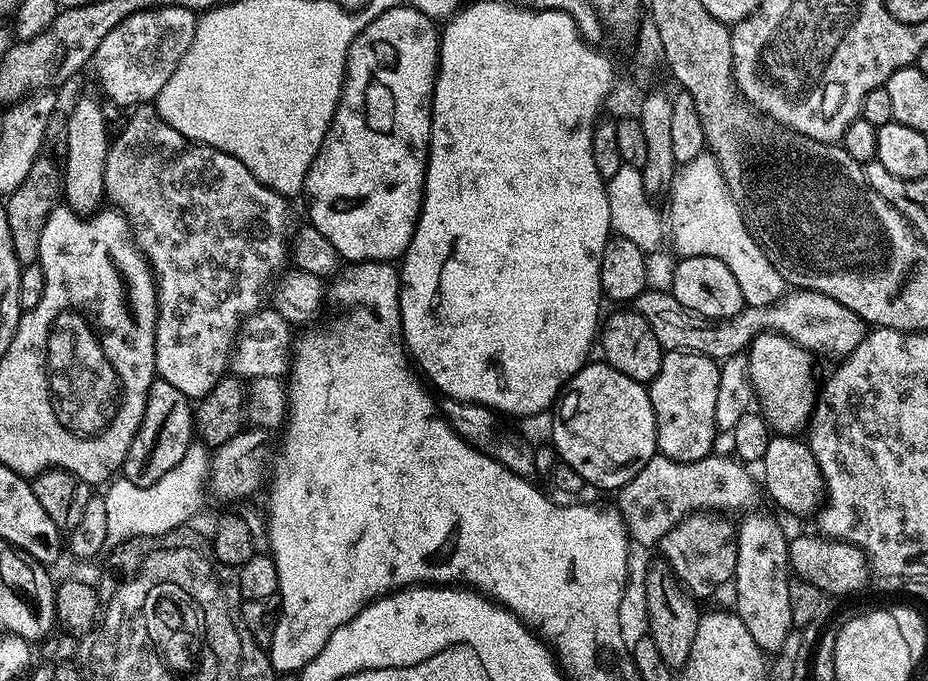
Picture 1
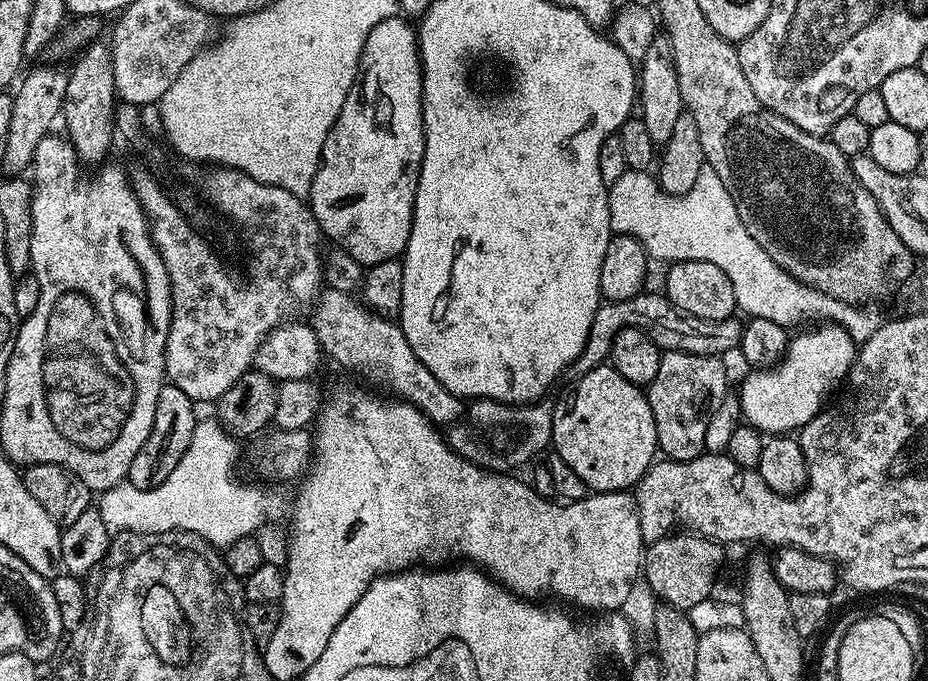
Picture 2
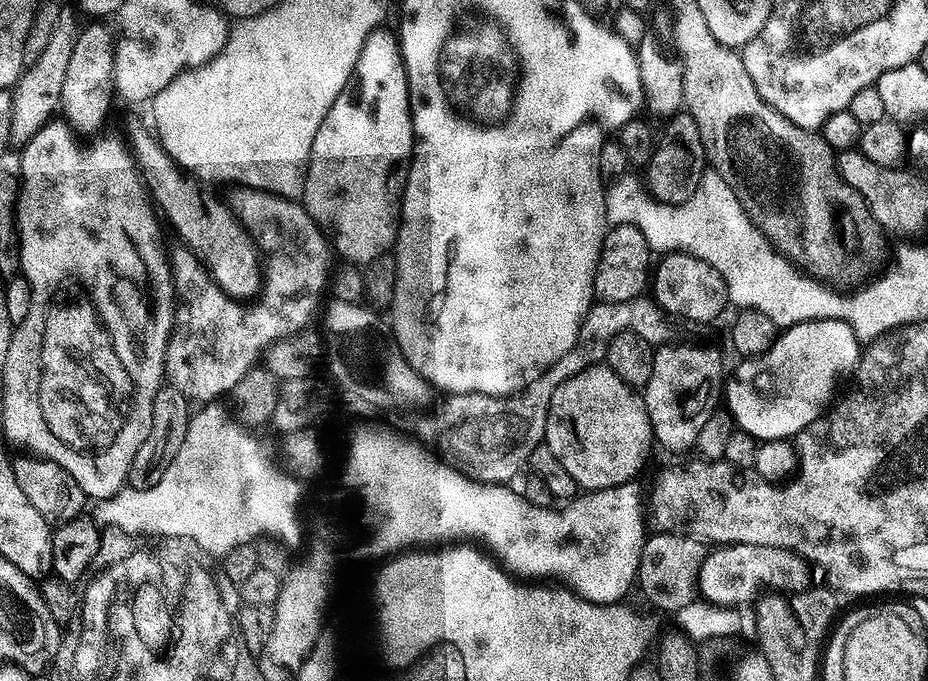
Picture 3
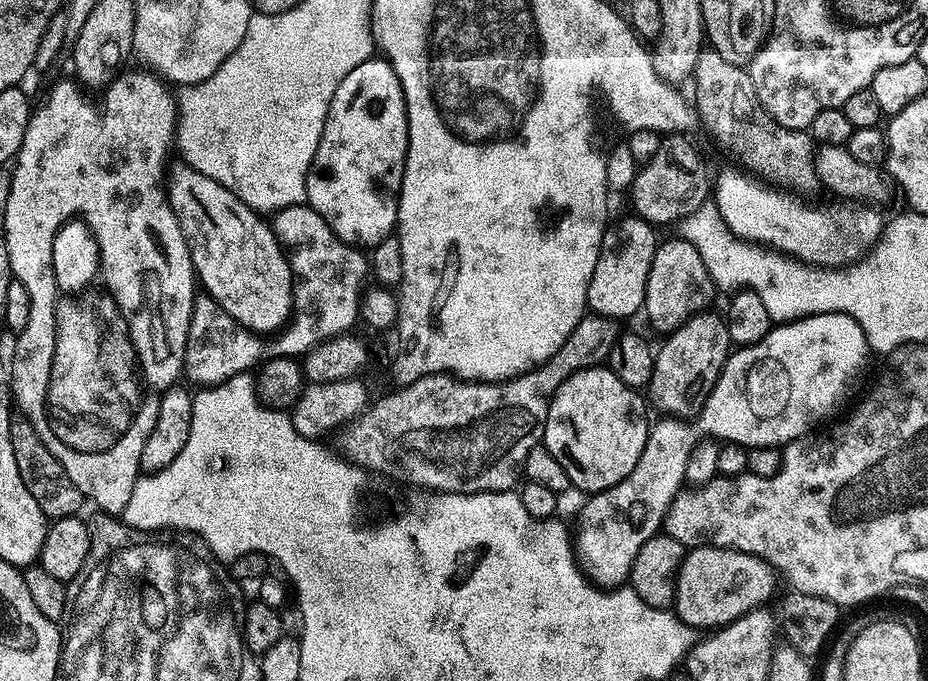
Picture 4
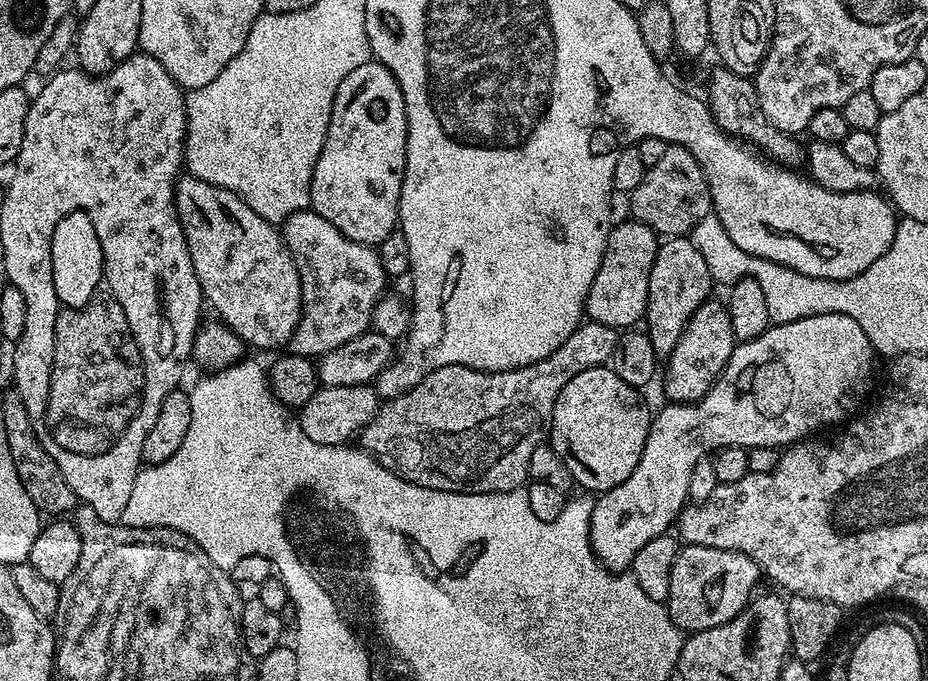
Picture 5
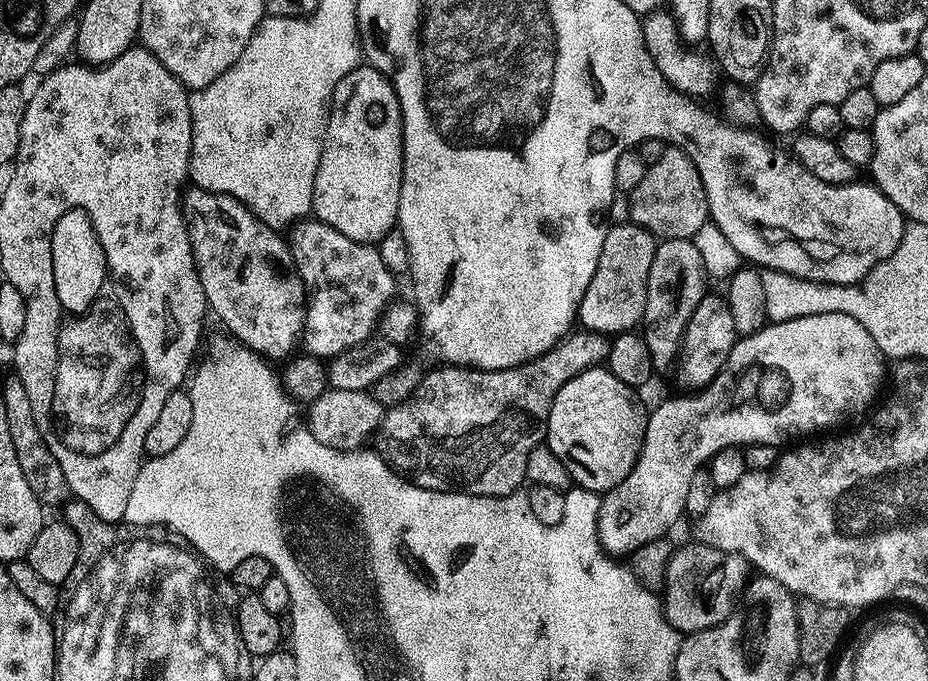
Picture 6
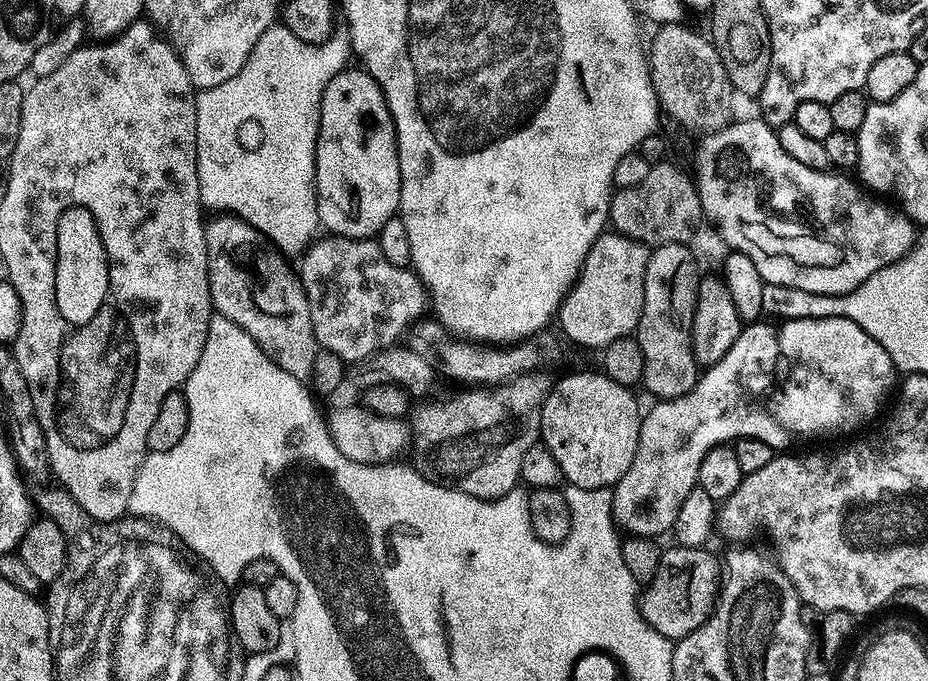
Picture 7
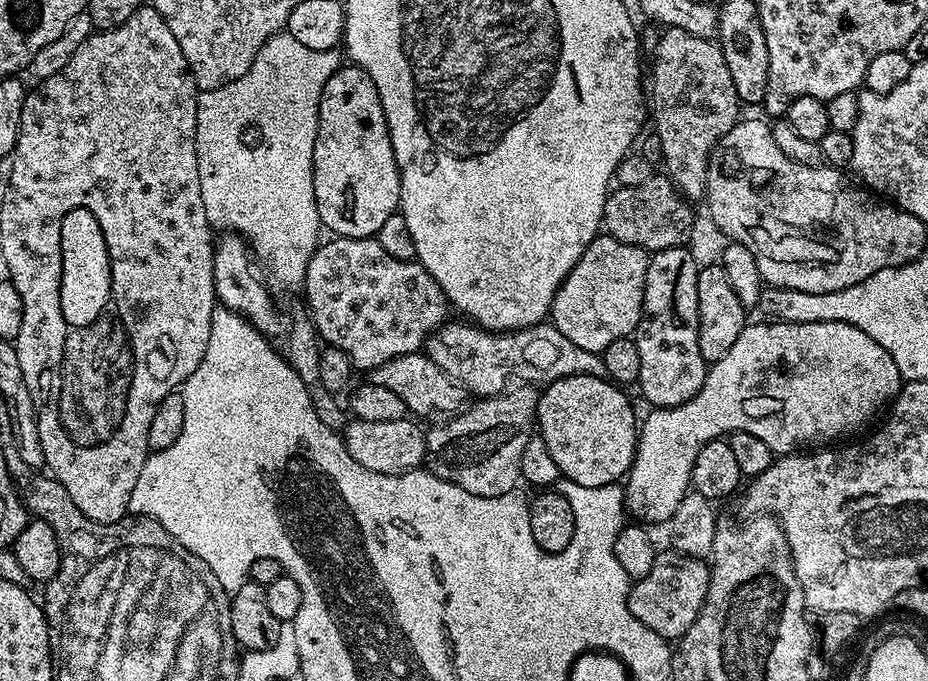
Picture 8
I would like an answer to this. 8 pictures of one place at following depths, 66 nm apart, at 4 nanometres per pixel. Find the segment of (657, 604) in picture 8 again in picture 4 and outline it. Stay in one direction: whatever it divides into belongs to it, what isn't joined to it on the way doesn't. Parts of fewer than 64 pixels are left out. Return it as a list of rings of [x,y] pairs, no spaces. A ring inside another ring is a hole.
[[[701,546],[693,548],[685,555],[680,564],[680,573],[676,576],[676,599],[674,611],[681,622],[690,627],[703,630],[715,630],[726,624],[733,624],[740,616],[752,612],[756,608],[767,605],[772,591],[776,588],[777,573],[772,565],[749,552],[739,552],[737,548],[713,548]]]

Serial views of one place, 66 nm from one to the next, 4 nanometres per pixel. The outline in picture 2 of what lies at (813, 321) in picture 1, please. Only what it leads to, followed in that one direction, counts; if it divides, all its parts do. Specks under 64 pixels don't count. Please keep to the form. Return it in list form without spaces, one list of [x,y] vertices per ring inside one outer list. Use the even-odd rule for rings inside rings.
[[[651,290],[634,298],[609,300],[601,303],[600,309],[594,314],[594,320],[590,322],[585,346],[578,359],[579,371],[586,373],[591,368],[597,368],[598,365],[605,363],[609,359],[616,333],[624,328],[647,329],[654,343],[664,352],[690,352],[703,356],[723,357],[724,352],[730,351],[731,348],[733,351],[739,345],[744,324],[736,321],[736,318],[703,320],[697,316],[679,312],[668,301],[667,296],[663,294],[655,296]]]

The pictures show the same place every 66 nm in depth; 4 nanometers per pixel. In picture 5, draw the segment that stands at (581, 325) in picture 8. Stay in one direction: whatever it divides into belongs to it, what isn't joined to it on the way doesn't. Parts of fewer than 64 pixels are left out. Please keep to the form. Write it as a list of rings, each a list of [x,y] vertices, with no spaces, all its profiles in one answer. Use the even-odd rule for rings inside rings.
[[[628,218],[625,224],[613,223],[608,230],[606,250],[602,254],[602,262],[598,266],[598,274],[594,274],[594,282],[588,291],[584,303],[588,320],[605,324],[617,330],[628,330],[645,319],[648,311],[648,291],[650,290],[650,270],[654,270],[654,258],[658,247],[658,234],[650,226],[640,220]]]

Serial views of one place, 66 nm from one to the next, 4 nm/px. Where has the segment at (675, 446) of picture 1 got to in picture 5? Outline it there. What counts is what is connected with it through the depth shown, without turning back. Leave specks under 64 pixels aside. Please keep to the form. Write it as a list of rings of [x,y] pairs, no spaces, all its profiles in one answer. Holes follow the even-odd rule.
[[[716,298],[705,300],[702,306],[698,306],[698,310],[694,310],[694,314],[688,319],[688,325],[681,332],[678,342],[666,357],[668,365],[665,368],[663,365],[662,380],[664,376],[664,392],[668,395],[667,399],[674,404],[695,404],[696,401],[702,399],[711,390],[717,376],[728,365],[730,354],[735,350],[737,343],[736,335],[733,334],[730,326],[730,314],[727,307],[721,301],[719,304]]]

